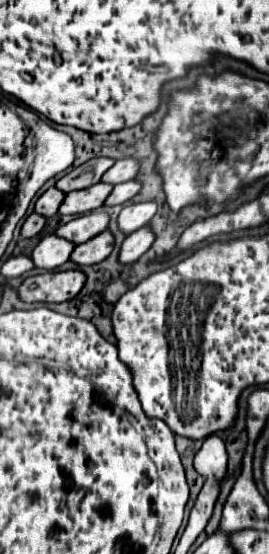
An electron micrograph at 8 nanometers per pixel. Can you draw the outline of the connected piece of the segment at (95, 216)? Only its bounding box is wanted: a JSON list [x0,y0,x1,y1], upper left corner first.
[56,211,110,245]

